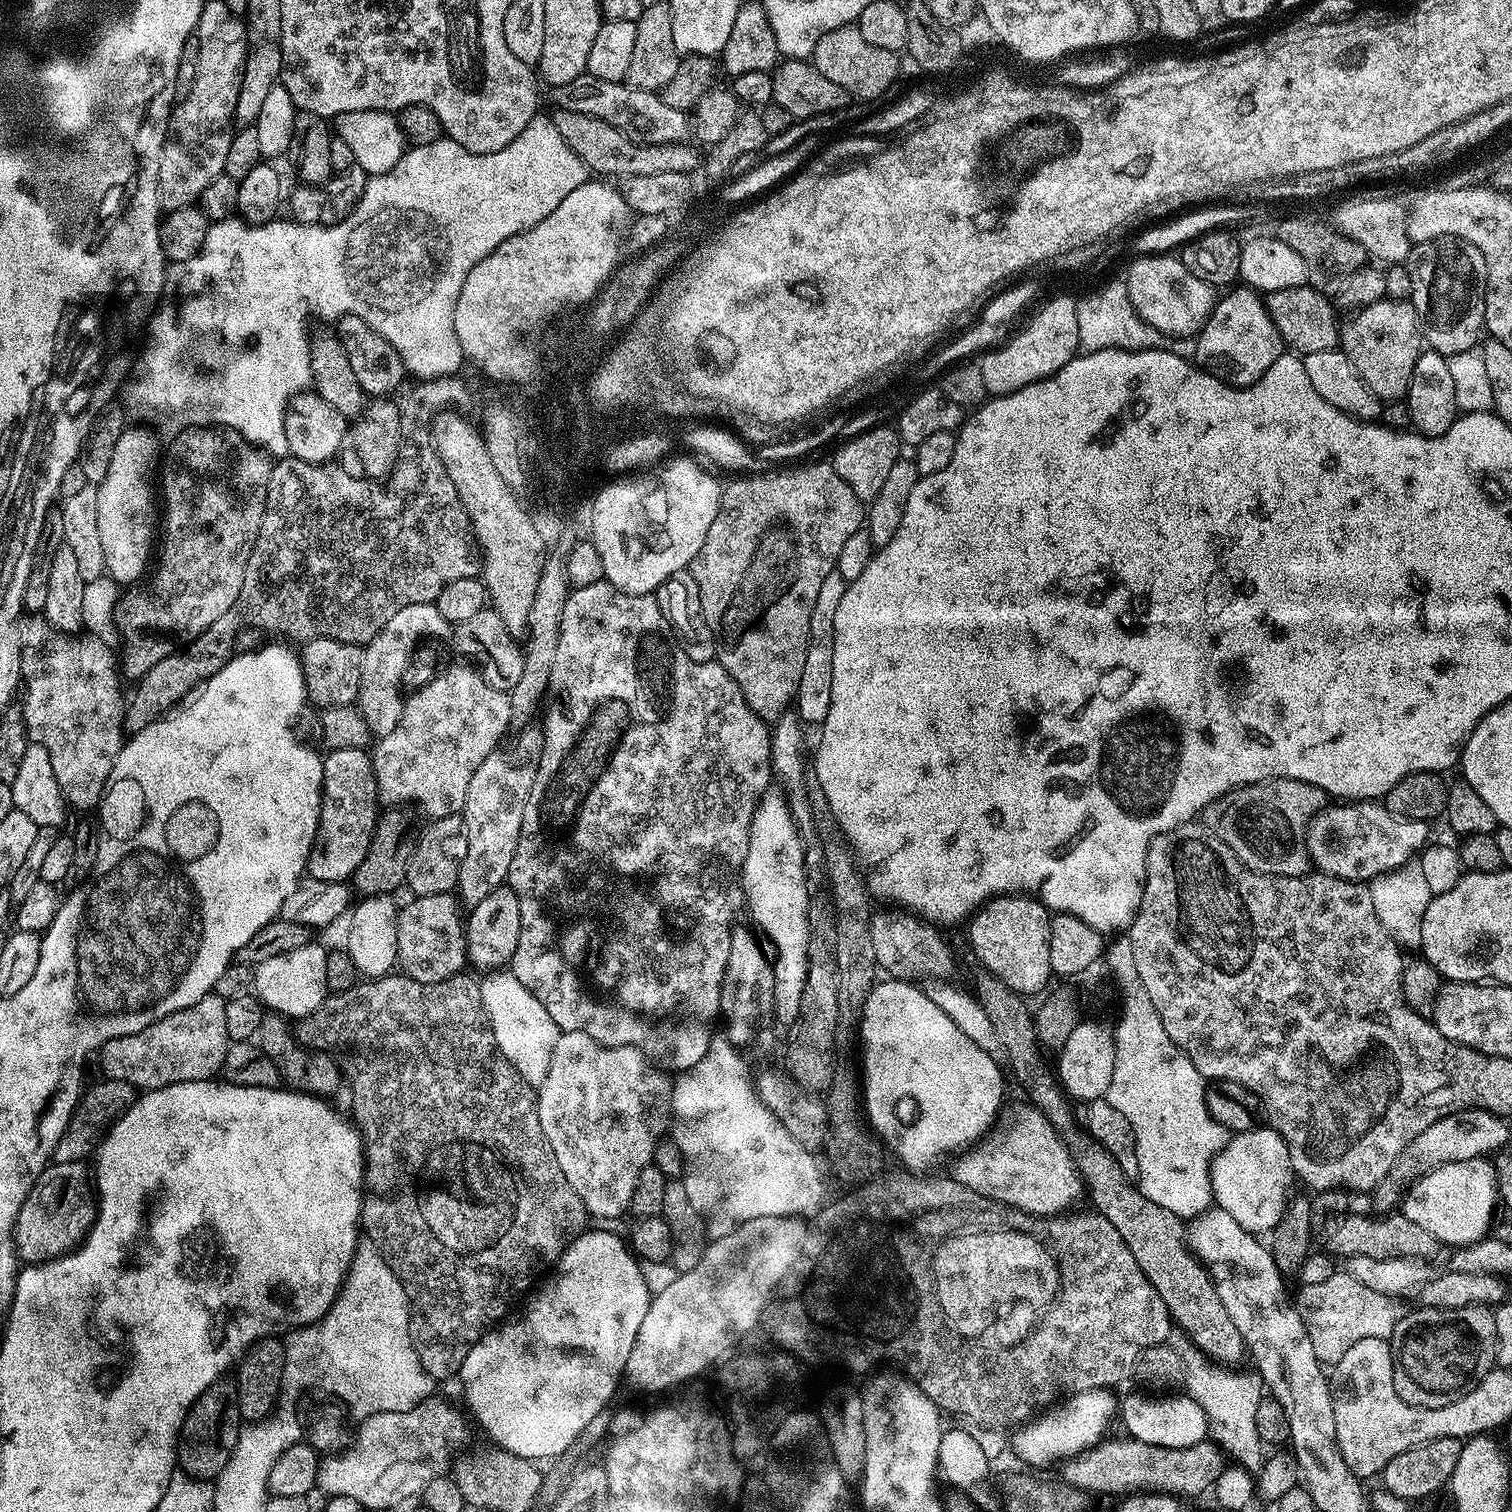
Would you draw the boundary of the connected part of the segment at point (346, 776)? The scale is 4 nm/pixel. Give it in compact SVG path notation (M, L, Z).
M333 748L323 757L324 793L320 821L310 850L307 875L322 882L348 882L355 877L362 858L376 833L376 818L382 808L372 757L365 750Z

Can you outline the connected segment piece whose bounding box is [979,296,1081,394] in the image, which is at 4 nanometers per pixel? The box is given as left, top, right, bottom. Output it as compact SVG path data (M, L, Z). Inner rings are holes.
M1056 296L1049 304L1044 304L1040 312L1032 316L1032 321L1017 336L1012 336L1008 344L999 345L1000 352L988 350L979 361L980 369L989 394L1003 394L1022 390L1026 384L1033 384L1053 376L1058 368L1072 361L1073 355L1081 351L1078 338L1078 310L1073 297Z

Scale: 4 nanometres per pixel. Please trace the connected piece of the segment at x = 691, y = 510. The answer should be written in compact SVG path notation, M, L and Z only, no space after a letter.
M680 454L673 455L658 467L652 466L608 481L595 493L596 501L594 498L590 504L590 539L594 546L598 546L598 554L602 557L604 580L626 594L647 596L655 593L674 574L685 571L698 550L702 550L702 542L706 542L706 534L710 531L710 522L714 522L714 514L718 514L722 491L719 479L704 475L692 464L687 464Z

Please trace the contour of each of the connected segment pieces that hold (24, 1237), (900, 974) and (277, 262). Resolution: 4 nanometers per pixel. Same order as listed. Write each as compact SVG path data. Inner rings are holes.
M81 1162L49 1163L42 1174L38 1174L12 1227L12 1246L17 1261L25 1265L42 1264L67 1253L87 1235L96 1217L96 1207L90 1176L84 1173L84 1167Z
M896 906L878 907L869 918L870 937L874 944L874 954L877 965L888 971L892 978L916 978L918 974L924 978L944 978L952 968L952 958L944 946L944 940L931 923L925 922L919 916L901 910Z
M537 118L531 120L522 130L518 138L510 146L502 146L502 150L490 154L474 154L466 150L461 144L451 142L437 142L434 144L417 144L414 150L405 151L403 158L384 176L368 176L367 189L359 203L352 207L349 215L341 223L306 225L297 222L280 224L247 224L239 219L237 222L212 222L208 226L208 240L202 242L202 250L194 258L186 262L171 262L164 273L164 292L160 302L152 314L152 319L146 325L146 339L135 357L128 379L122 385L122 403L124 411L133 421L144 426L151 426L161 437L171 438L186 428L203 428L205 426L219 426L233 428L242 434L242 438L257 449L263 450L269 457L283 458L289 455L286 442L286 422L284 419L295 397L312 388L312 370L310 368L310 352L312 340L304 341L304 319L313 312L320 320L339 321L344 315L357 316L368 321L371 328L381 332L398 350L402 362L409 368L416 368L417 377L431 378L433 376L454 376L466 364L466 357L462 346L458 342L458 334L454 334L454 306L456 293L462 286L466 274L470 274L473 264L477 264L480 257L490 254L506 238L517 232L527 232L531 225L542 222L546 214L552 212L554 206L577 184L583 184L586 179L584 164L576 155L568 151L566 142L552 127L551 119Z

